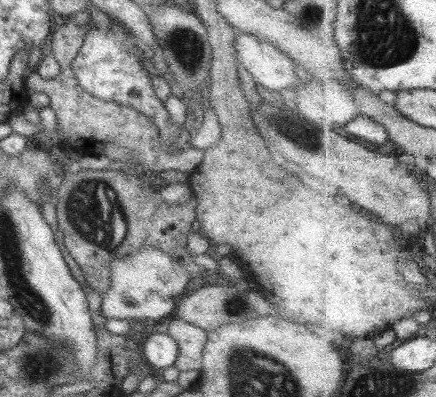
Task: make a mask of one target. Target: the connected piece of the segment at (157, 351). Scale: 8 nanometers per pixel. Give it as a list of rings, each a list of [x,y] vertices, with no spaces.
[[[152,332],[140,346],[140,352],[145,362],[158,371],[173,364],[178,348],[177,343],[166,332]]]

